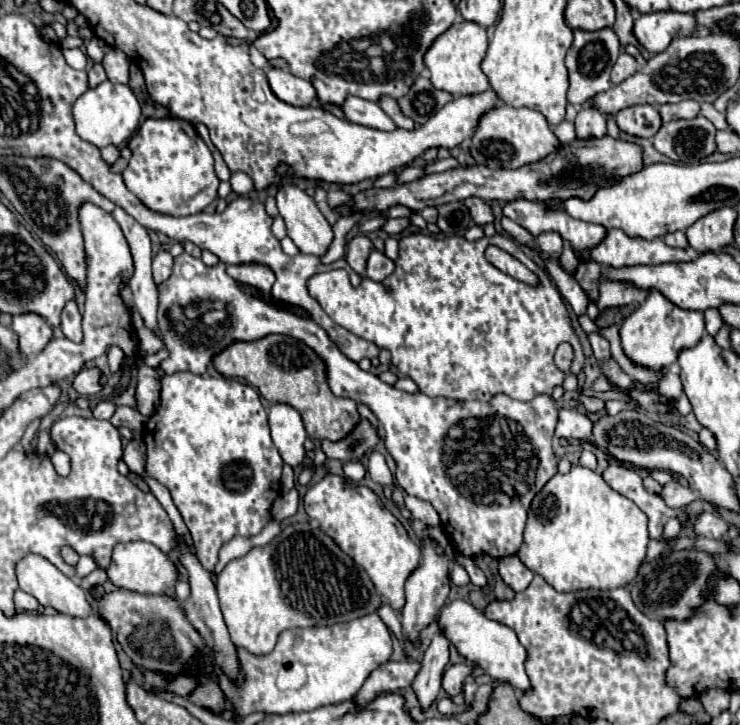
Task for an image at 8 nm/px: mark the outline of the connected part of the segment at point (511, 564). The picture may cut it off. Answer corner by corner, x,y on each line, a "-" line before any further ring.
514,554
514,556
506,556
500,560
500,576
502,580
514,590
514,592
522,592
528,588
528,584
532,582
534,574
532,570
528,570
520,558

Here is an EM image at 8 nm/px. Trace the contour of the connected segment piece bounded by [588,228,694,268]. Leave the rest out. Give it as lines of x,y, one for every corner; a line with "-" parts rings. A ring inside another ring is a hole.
618,228
606,230
606,236
600,244
588,250
588,262
600,266
626,268
638,264
664,264
664,262
688,262
694,258
692,250
670,248
662,238
658,240
638,240
626,236

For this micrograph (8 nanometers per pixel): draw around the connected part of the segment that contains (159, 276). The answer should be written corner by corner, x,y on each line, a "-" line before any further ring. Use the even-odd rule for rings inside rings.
158,252
152,260
152,272
154,272
154,282
156,286
160,286
162,282
166,282
172,274
172,266
174,266
174,258
168,252

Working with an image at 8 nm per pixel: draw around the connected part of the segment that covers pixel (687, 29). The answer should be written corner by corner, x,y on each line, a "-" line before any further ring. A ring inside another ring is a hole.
652,12
652,14
638,16
632,32
648,52
658,54
666,50
672,40
688,36
692,30
694,30
692,14

